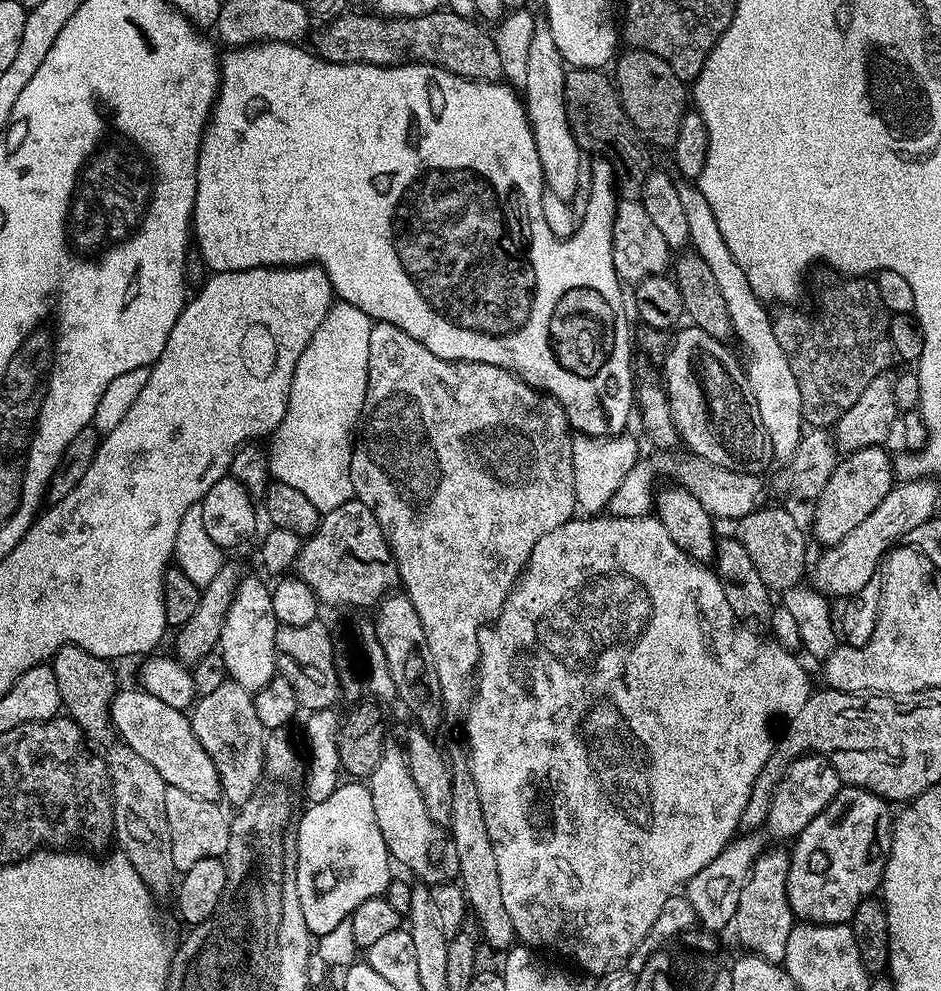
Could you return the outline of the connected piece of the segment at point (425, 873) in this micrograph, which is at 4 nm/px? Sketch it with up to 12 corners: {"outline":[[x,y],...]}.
{"outline":[[401,743],[367,777],[391,859],[435,886],[459,875]]}

